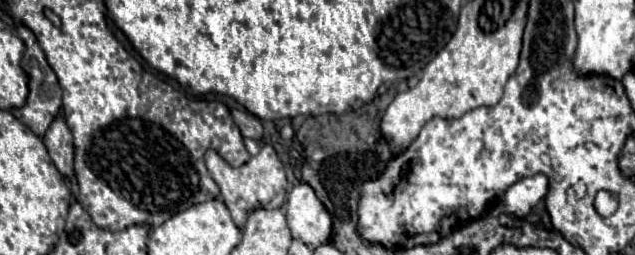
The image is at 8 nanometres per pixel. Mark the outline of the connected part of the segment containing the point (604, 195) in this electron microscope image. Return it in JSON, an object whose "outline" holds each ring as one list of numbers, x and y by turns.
{"outline":[[599,191,595,197,595,211,601,217,609,217,615,213,615,209,617,209,617,197,611,195,609,191]]}

